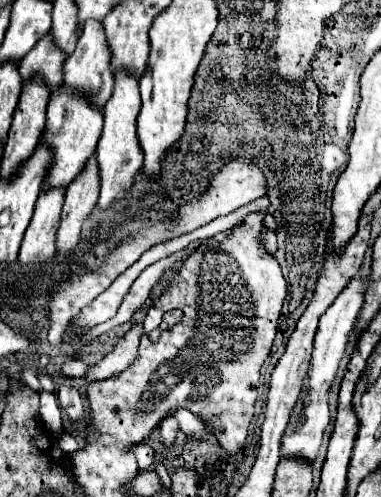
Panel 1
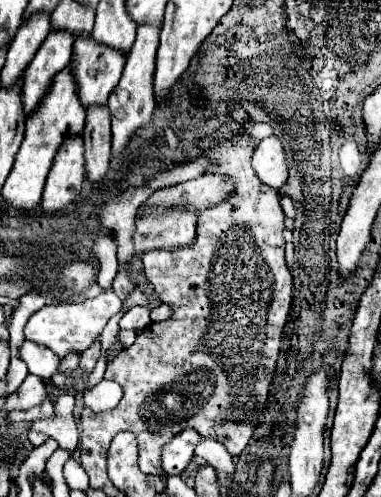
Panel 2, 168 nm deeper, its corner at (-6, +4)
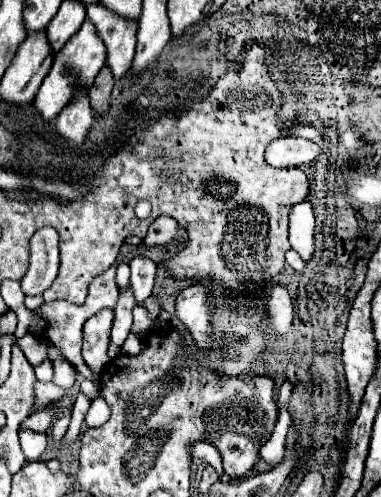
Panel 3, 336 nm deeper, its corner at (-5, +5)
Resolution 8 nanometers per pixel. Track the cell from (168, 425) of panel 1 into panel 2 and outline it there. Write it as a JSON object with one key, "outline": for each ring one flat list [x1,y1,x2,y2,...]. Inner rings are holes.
{"outline":[[186,427,184,431,176,433,162,449,162,469,168,477,180,475,194,455,194,445,200,441,200,435]]}

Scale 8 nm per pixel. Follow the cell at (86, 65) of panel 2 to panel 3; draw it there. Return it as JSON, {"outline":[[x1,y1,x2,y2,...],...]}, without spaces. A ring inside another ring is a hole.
{"outline":[[101,2,87,8,87,18,95,24,99,36,107,46,107,66,113,70,113,78,119,80,129,68,135,56,135,34,137,24,129,24,129,20,121,20,121,16,113,16,113,12,105,12]]}

